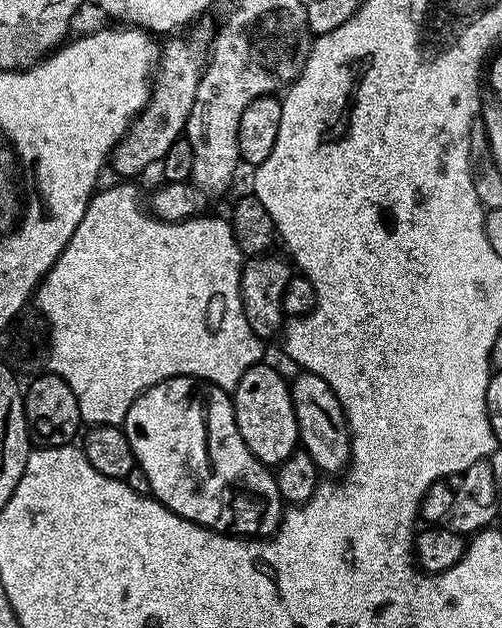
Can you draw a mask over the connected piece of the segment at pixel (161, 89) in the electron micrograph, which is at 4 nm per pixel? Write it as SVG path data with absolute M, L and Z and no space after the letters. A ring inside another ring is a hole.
M171 37L162 44L159 66L153 76L149 101L135 116L135 122L127 128L121 141L111 152L110 166L115 166L116 176L135 177L146 167L158 164L169 153L169 145L186 132L189 113L193 109L193 97L197 97L197 85L201 74L201 59L183 39ZM168 42L168 43L167 43ZM167 43L167 44L166 44Z

